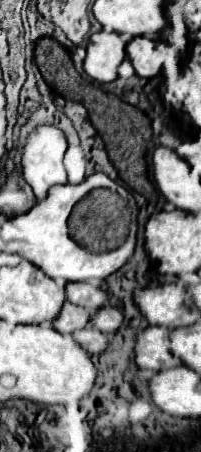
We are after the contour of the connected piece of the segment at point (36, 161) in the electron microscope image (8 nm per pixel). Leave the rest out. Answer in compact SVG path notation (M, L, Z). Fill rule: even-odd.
M39 126L23 148L23 176L33 186L37 200L45 200L51 186L67 184L63 154L67 142L55 126Z

